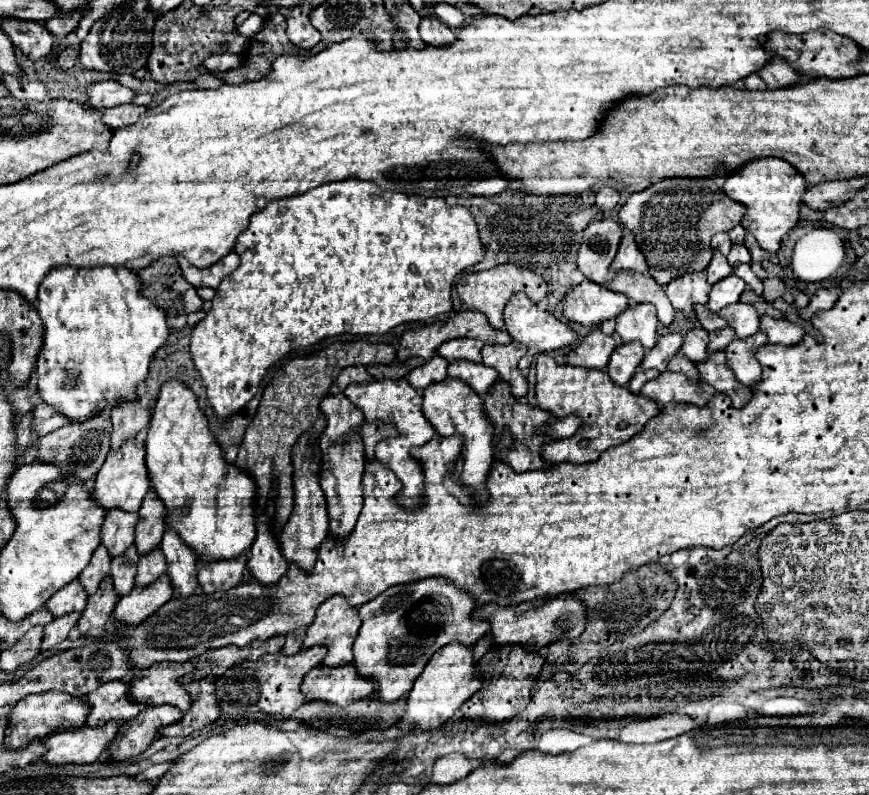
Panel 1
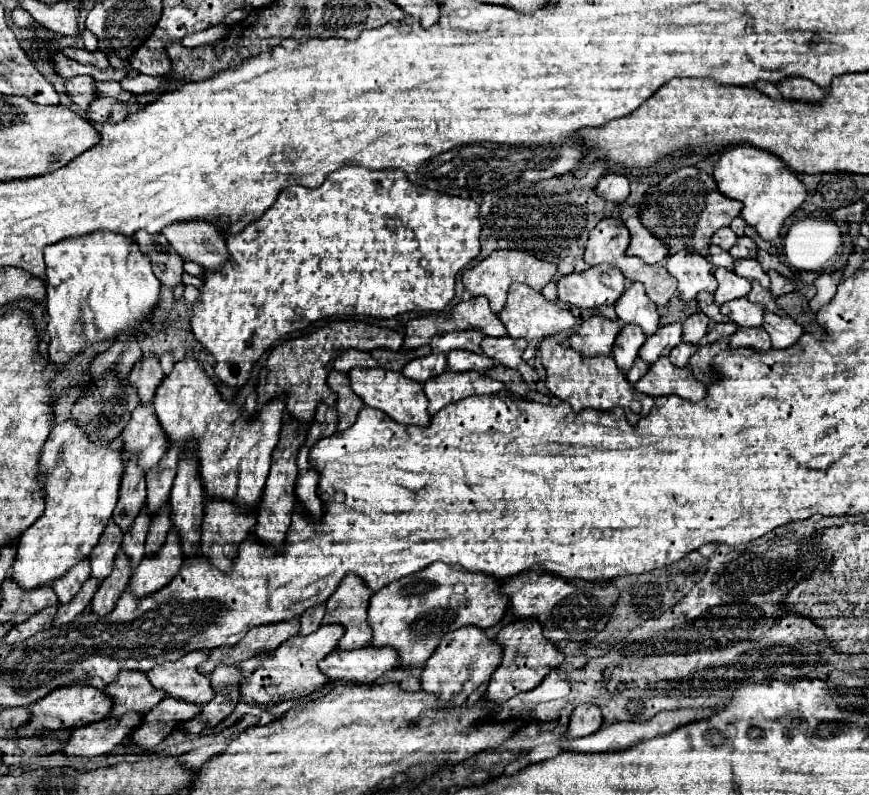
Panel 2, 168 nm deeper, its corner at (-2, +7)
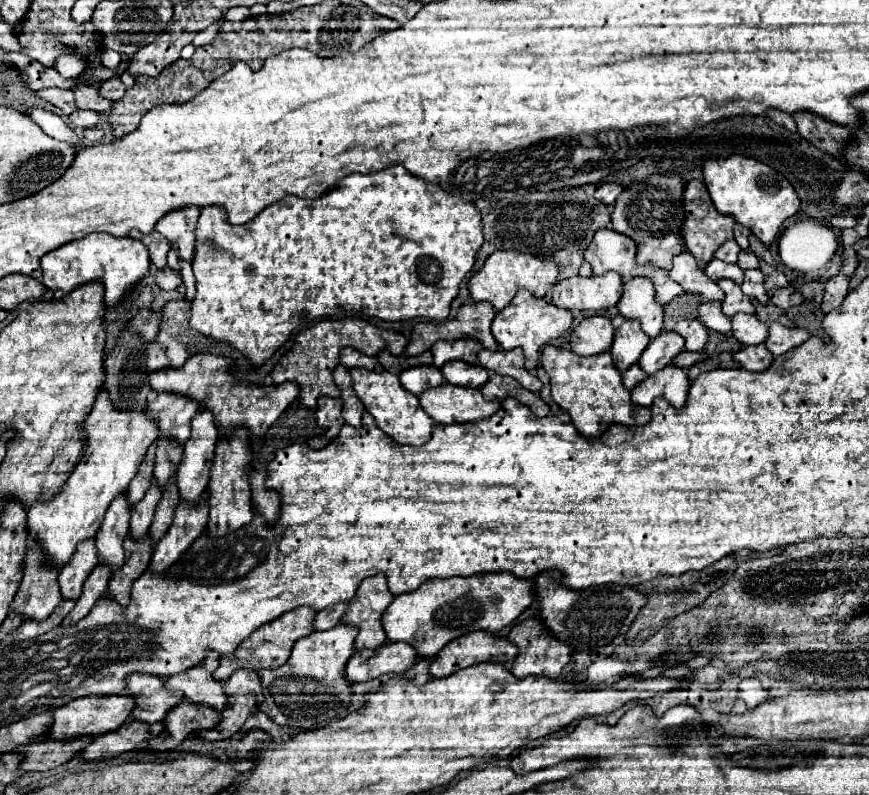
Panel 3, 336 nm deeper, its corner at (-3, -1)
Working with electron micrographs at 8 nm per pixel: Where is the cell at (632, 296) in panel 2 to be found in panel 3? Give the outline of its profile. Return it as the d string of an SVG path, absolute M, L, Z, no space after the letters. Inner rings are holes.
M632 277L624 283L622 299L616 305L624 319L638 319L650 339L662 331L664 321L664 309L654 295L656 291L648 277Z

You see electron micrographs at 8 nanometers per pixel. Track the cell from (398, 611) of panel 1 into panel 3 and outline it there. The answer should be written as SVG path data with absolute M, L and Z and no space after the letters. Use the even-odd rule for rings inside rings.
M478 573L476 577L448 577L444 581L440 579L424 581L420 589L394 597L392 605L382 615L382 625L388 635L388 641L406 641L418 651L420 657L434 657L448 641L464 633L470 631L498 633L500 629L510 625L534 601L536 593L532 593L532 585L534 581L520 581L518 577L512 577L512 573Z

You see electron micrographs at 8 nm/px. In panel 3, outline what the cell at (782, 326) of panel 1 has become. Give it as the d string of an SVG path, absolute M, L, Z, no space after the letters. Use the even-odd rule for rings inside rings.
M782 323L770 325L770 335L766 339L766 347L774 357L788 353L794 347L800 347L804 341L808 341L810 333L804 329L788 329Z

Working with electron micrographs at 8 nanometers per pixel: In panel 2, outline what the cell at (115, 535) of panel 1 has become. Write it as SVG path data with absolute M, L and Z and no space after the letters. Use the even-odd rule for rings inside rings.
M131 457L125 463L125 473L121 479L119 501L113 513L113 523L127 533L145 505L145 477L137 467L137 457Z

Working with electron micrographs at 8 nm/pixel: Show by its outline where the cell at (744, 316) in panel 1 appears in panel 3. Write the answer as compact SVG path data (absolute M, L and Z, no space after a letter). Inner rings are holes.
M736 313L732 317L732 333L742 345L758 345L768 337L768 325L762 323L756 315Z

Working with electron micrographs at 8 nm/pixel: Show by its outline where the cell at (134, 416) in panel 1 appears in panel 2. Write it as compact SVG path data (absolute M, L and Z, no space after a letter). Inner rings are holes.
M155 357L139 361L129 375L129 385L137 391L139 405L147 405L153 401L161 381L163 381L163 371Z

